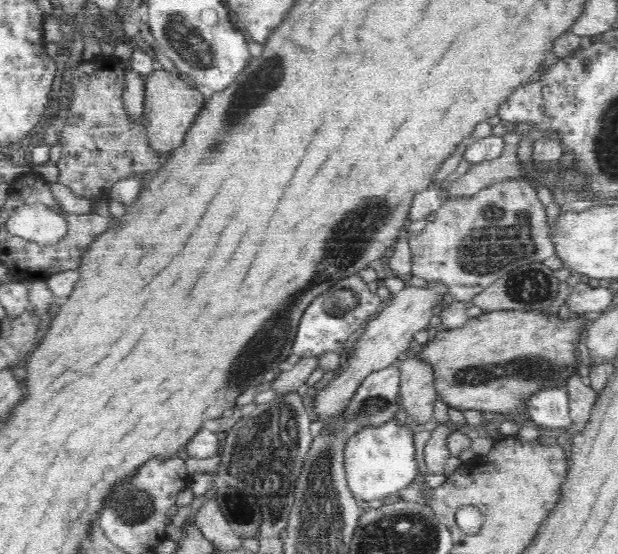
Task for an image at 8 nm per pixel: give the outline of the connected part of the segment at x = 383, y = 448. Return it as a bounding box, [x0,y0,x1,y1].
[344,418,419,502]

